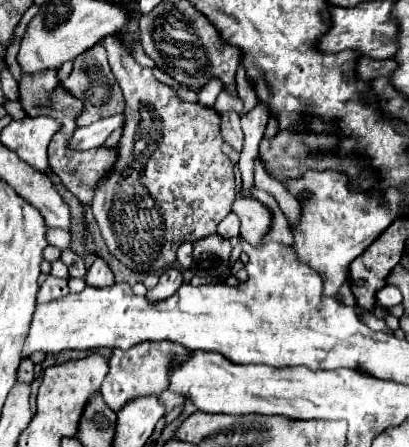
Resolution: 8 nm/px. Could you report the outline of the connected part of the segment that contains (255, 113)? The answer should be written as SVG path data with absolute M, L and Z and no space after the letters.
M261 103L245 117L241 117L241 125L245 133L245 145L239 159L239 169L243 175L243 191L249 191L253 187L253 159L259 153L259 141L263 139L267 121L269 121L269 111L263 109Z

